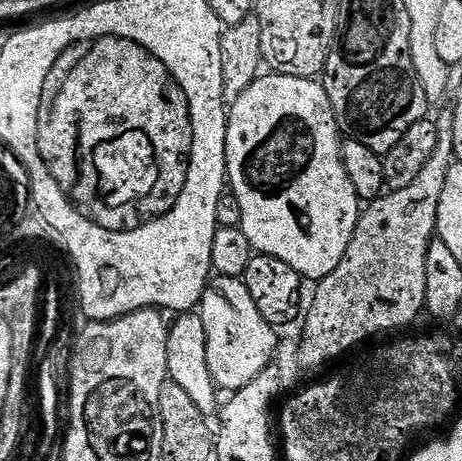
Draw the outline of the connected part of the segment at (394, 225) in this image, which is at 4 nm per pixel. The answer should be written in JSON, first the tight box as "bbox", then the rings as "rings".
{"bbox":[300,162,445,372],"rings":[[[434,162],[434,166],[427,164],[412,185],[403,186],[397,192],[390,192],[394,194],[387,193],[377,201],[371,201],[361,211],[358,226],[354,230],[354,239],[350,242],[344,260],[327,278],[313,287],[314,299],[310,302],[310,308],[305,311],[307,326],[300,346],[303,371],[310,372],[317,366],[326,366],[333,358],[360,345],[365,338],[382,334],[385,330],[398,330],[401,326],[416,321],[418,313],[426,310],[426,254],[430,251],[436,234],[438,197],[442,195],[445,180],[442,166],[438,166],[438,162]]]}

